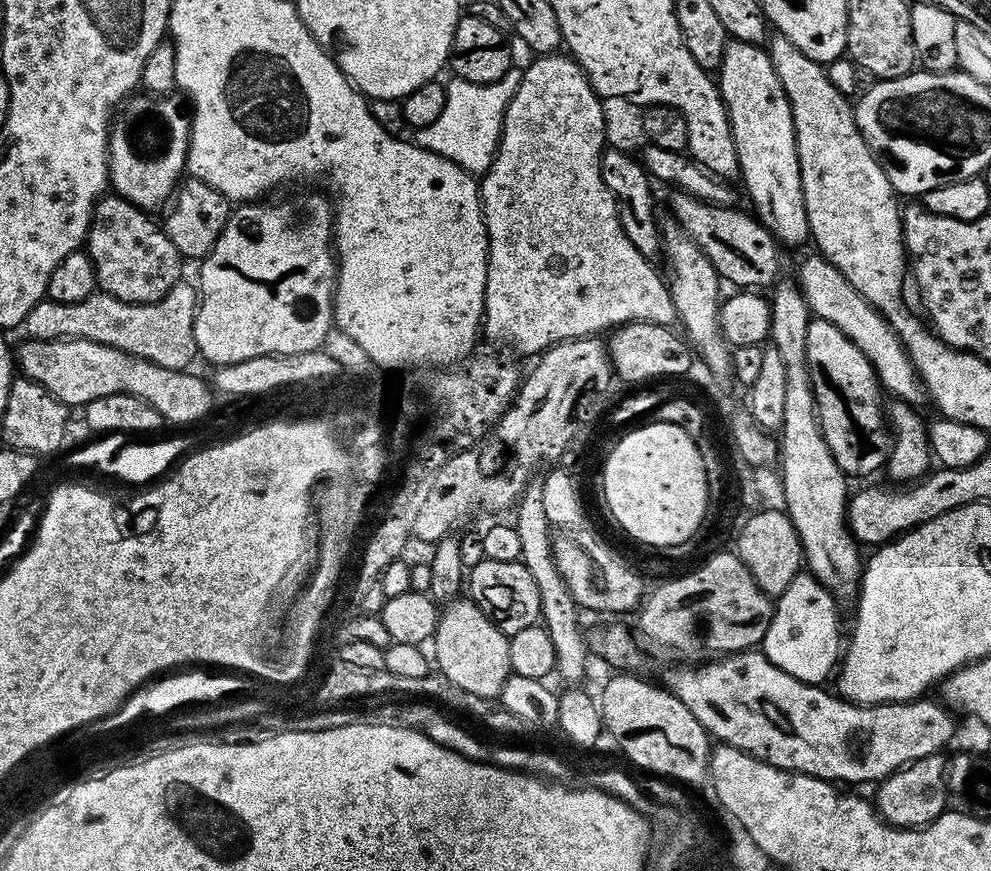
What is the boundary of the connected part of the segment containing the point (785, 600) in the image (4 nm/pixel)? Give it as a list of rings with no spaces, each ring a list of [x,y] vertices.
[[[811,574],[796,576],[794,582],[790,582],[788,589],[775,601],[772,610],[772,621],[764,635],[762,645],[764,656],[770,658],[770,662],[774,666],[778,666],[778,670],[786,670],[786,674],[798,678],[804,684],[823,685],[825,683],[823,680],[831,672],[833,675],[834,669],[842,656],[840,612],[836,607],[838,607],[836,597],[828,589],[823,588]]]

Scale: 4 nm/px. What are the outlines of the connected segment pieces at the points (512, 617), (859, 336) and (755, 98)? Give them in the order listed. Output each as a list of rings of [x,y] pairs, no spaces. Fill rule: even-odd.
[[[484,559],[478,562],[466,576],[466,596],[473,600],[490,618],[493,626],[511,637],[518,634],[518,630],[526,630],[540,620],[540,599],[538,598],[538,586],[534,586],[534,578],[530,578],[530,570],[521,564],[519,560],[514,562],[494,562]]]
[[[811,255],[801,262],[800,280],[798,279],[798,287],[808,303],[809,313],[817,320],[825,320],[838,326],[838,330],[842,330],[842,334],[846,334],[846,338],[850,338],[850,342],[854,342],[854,346],[858,346],[858,350],[866,354],[872,369],[876,371],[876,379],[881,389],[887,393],[893,392],[897,401],[909,406],[925,403],[924,383],[917,376],[908,351],[904,349],[904,343],[900,341],[891,324],[870,302],[866,302],[866,298],[862,298],[862,294],[858,294],[858,290],[854,290],[854,286],[850,286],[850,282],[846,282],[838,266],[831,264],[824,256]]]
[[[729,39],[718,69],[718,87],[732,127],[740,163],[738,176],[744,179],[744,188],[752,199],[755,215],[781,245],[807,241],[810,233],[792,107],[767,51],[759,44]]]

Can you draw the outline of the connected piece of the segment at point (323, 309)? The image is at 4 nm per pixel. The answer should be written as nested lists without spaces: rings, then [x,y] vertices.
[[[323,191],[296,192],[293,196],[284,196],[281,200],[265,202],[244,202],[228,217],[226,226],[212,248],[212,252],[205,256],[200,268],[200,284],[198,283],[198,307],[196,309],[196,351],[201,357],[212,363],[212,366],[222,364],[237,364],[246,358],[259,356],[273,356],[274,354],[298,354],[299,352],[314,352],[321,347],[320,344],[328,336],[328,331],[333,331],[334,317],[332,306],[336,295],[336,274],[338,261],[334,251],[334,208],[329,197]]]

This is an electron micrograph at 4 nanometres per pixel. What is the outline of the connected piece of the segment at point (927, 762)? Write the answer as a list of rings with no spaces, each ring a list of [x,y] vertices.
[[[940,754],[927,756],[879,781],[877,788],[880,789],[874,795],[874,803],[884,823],[896,828],[922,828],[946,811],[949,807],[948,796],[950,797],[950,764],[944,758]]]

